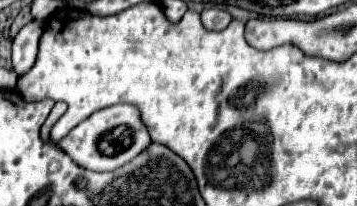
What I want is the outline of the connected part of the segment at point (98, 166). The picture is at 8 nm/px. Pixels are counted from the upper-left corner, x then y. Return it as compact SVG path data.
M119 103L109 109L95 111L89 119L79 123L67 137L63 137L57 145L83 169L91 171L113 171L139 153L143 153L151 145L151 137L147 127L141 123L141 113L135 105Z

